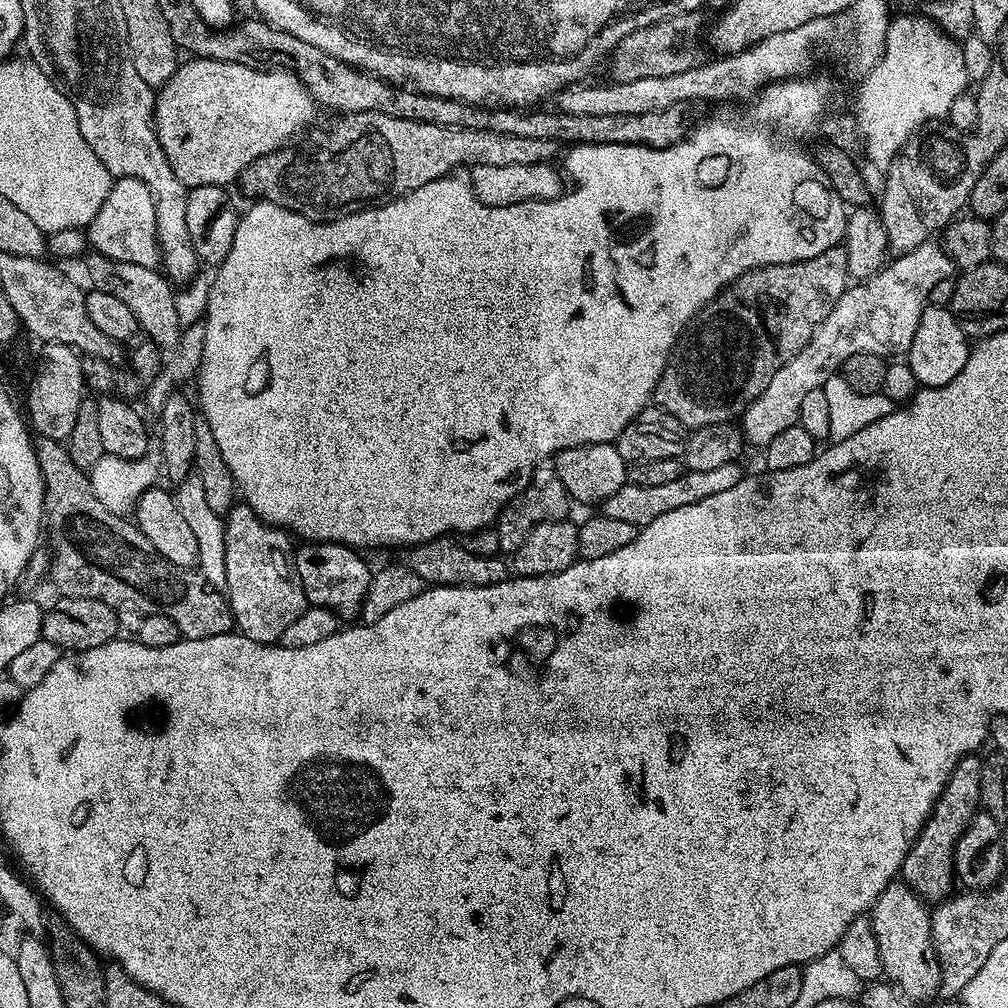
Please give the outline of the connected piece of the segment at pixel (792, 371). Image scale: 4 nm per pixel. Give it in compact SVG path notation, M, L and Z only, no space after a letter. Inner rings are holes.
M929 242L906 254L889 259L884 267L868 280L861 280L845 288L842 298L834 302L834 310L830 310L830 314L826 314L818 330L814 330L810 342L806 342L806 346L802 346L802 350L798 350L798 354L794 354L790 362L783 364L778 374L770 378L766 390L762 390L762 394L758 394L758 398L754 398L754 402L748 404L748 409L742 417L745 441L751 447L753 444L754 447L760 448L759 450L767 449L768 444L774 442L778 434L782 434L782 430L798 423L800 407L806 399L806 394L810 394L810 390L823 388L824 383L831 376L837 375L843 369L846 358L854 358L854 354L874 354L885 358L903 357L908 351L910 342L914 342L914 330L918 330L918 318L922 318L924 309L929 307L930 290L934 290L938 282L949 279L953 272L954 265L948 253L939 243Z

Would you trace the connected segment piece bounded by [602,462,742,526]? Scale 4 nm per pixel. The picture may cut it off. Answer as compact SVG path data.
M733 462L726 466L717 466L714 470L685 471L674 482L663 486L638 486L637 484L624 484L622 490L610 494L602 505L603 515L618 518L618 522L630 522L643 526L654 522L662 514L670 514L670 510L678 510L678 506L690 506L702 502L702 498L710 498L710 494L722 494L722 490L730 490L730 486L738 486L742 478L741 465Z

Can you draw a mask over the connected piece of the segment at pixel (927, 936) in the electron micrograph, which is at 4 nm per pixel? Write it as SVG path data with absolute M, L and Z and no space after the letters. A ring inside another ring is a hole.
M903 882L888 884L870 909L872 929L878 943L879 958L882 959L883 975L901 992L912 1000L922 1000L933 996L940 987L940 964L936 961L936 955L932 945L931 913L925 901L909 886Z

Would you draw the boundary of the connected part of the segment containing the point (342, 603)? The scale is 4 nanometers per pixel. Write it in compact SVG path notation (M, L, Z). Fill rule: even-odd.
M301 543L295 549L294 563L305 601L313 608L325 608L341 618L355 617L364 604L373 573L373 569L368 568L367 562L360 556L363 555L347 544Z

